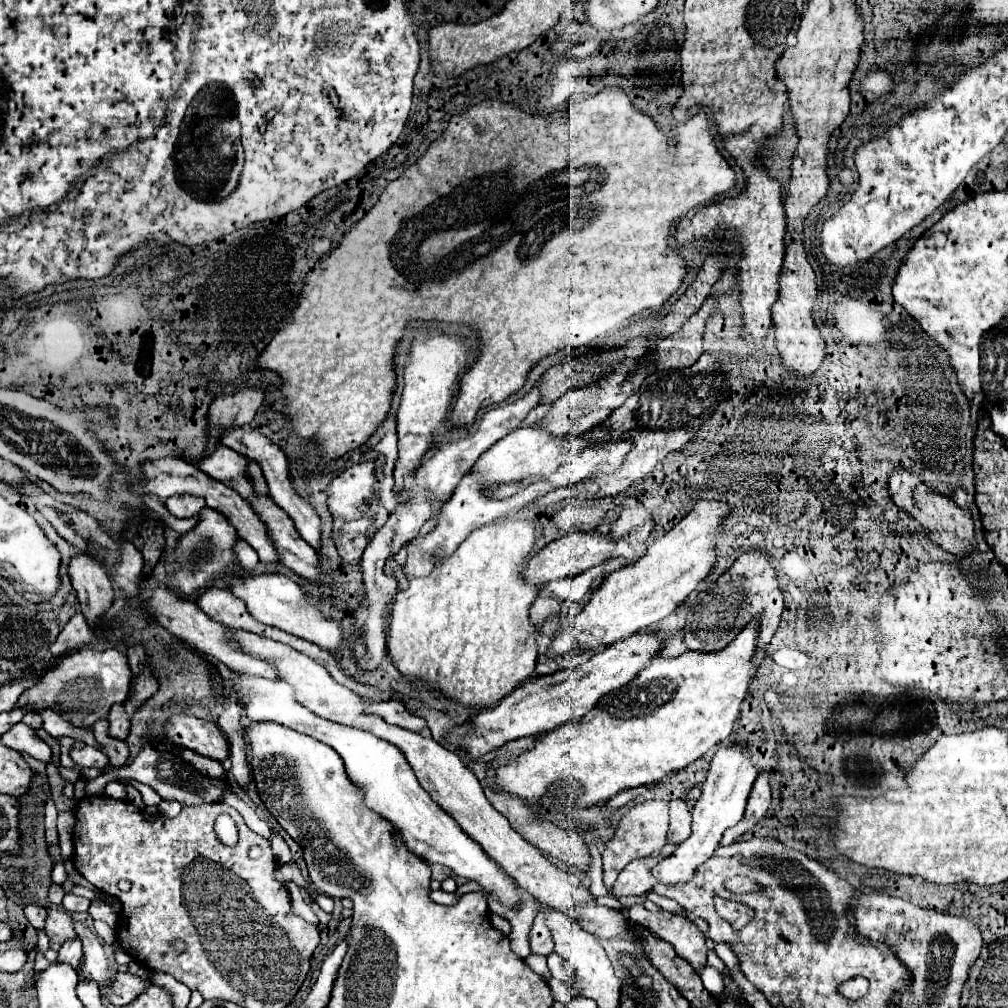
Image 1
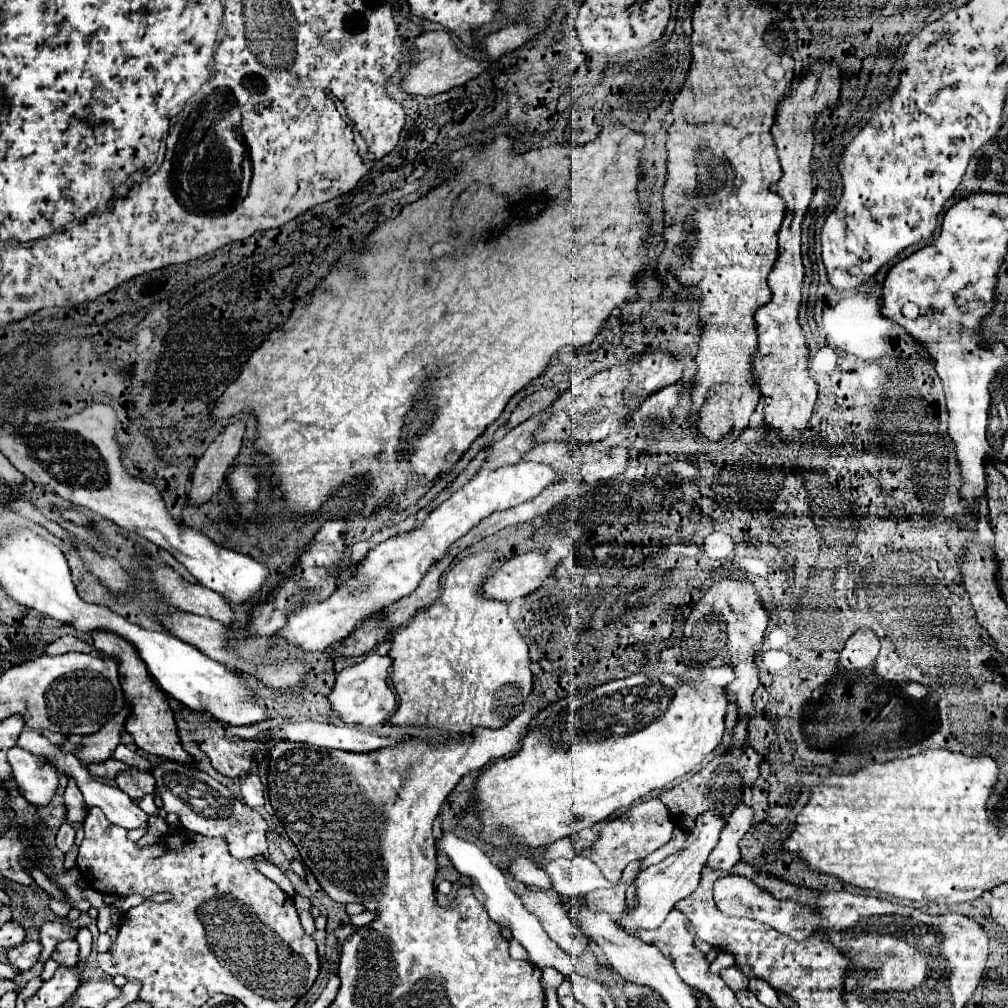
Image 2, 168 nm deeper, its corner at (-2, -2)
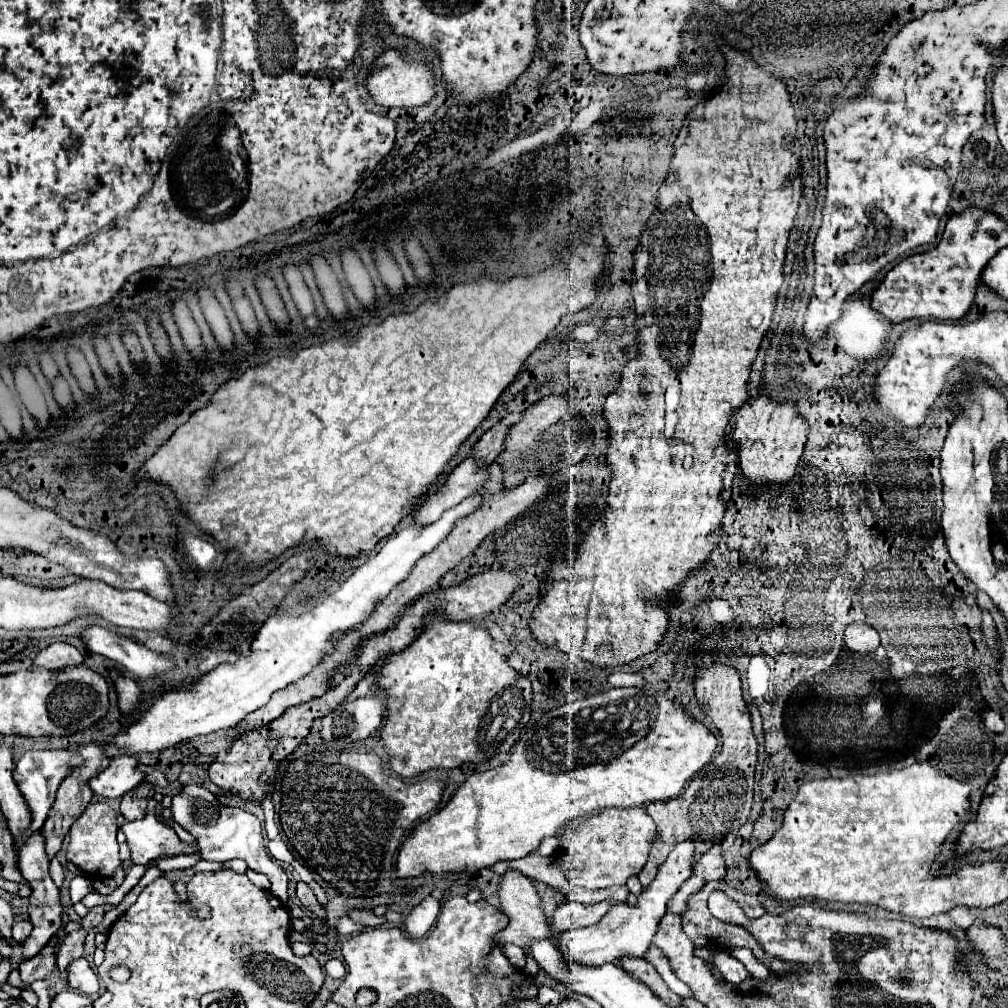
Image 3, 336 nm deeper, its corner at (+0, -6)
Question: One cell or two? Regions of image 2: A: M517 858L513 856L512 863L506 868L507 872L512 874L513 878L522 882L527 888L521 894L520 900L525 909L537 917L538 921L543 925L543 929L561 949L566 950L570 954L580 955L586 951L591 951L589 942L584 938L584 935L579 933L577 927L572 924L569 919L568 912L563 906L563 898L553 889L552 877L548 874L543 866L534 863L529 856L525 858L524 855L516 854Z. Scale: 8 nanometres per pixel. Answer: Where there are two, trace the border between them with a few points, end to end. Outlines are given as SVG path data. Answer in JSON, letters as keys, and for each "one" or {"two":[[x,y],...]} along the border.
{"A":{"two":[[526,886],[535,885],[545,889],[552,889]]}}

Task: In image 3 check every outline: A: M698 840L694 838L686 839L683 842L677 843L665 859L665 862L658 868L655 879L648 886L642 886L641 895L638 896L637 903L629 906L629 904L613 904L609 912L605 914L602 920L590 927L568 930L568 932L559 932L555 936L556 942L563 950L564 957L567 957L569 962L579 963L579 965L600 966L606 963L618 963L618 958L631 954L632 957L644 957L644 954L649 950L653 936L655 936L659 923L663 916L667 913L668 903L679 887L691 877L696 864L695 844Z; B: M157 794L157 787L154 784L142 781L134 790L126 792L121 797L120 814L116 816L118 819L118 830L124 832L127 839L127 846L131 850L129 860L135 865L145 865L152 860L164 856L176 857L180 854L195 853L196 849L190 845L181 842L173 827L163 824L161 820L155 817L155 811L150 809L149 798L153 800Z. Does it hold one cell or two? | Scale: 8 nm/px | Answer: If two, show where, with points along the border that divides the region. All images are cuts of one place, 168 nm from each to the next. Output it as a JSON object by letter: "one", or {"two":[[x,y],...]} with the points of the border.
{"A":"one","B":{"two":[[149,808],[146,814],[138,819],[125,818],[119,814]]}}

